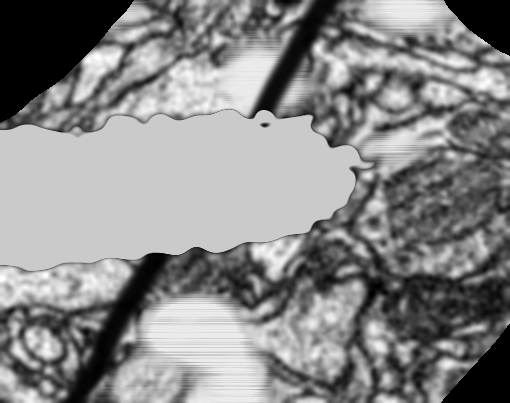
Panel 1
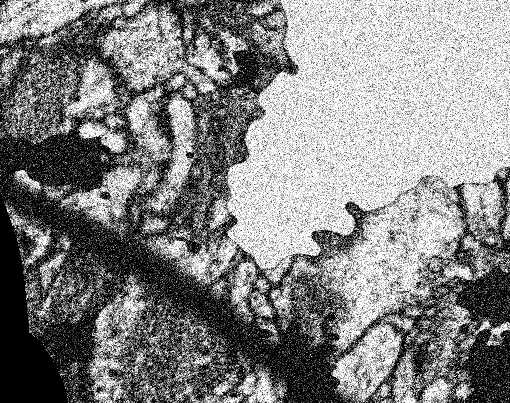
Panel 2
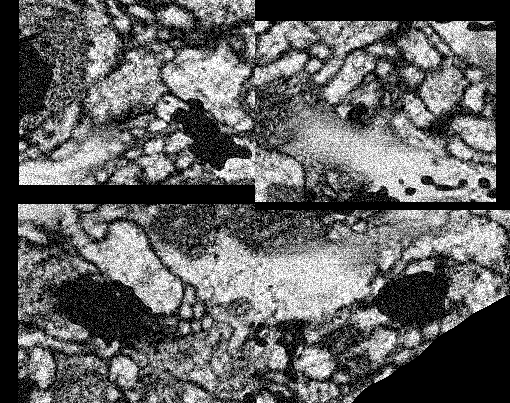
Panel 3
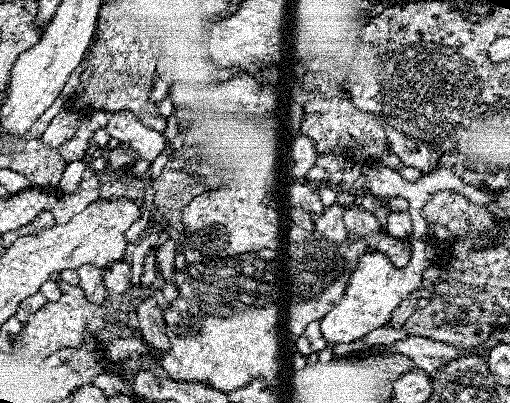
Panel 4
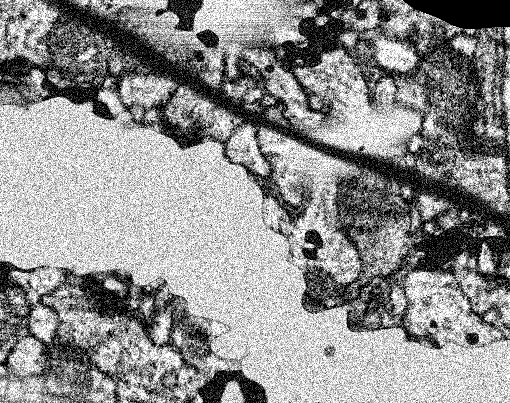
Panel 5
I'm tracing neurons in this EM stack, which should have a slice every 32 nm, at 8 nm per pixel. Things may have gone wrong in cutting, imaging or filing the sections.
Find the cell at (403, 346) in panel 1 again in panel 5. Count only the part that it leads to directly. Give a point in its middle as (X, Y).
(302, 10)

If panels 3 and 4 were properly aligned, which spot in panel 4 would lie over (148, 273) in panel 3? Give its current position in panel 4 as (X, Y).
(357, 305)

